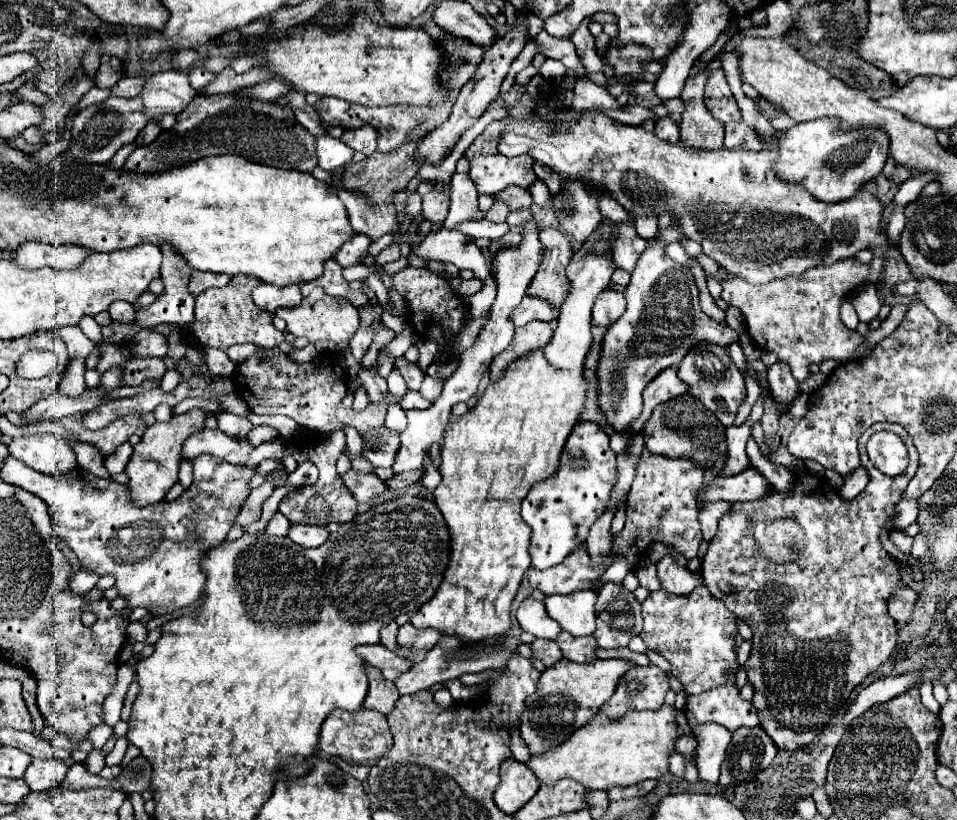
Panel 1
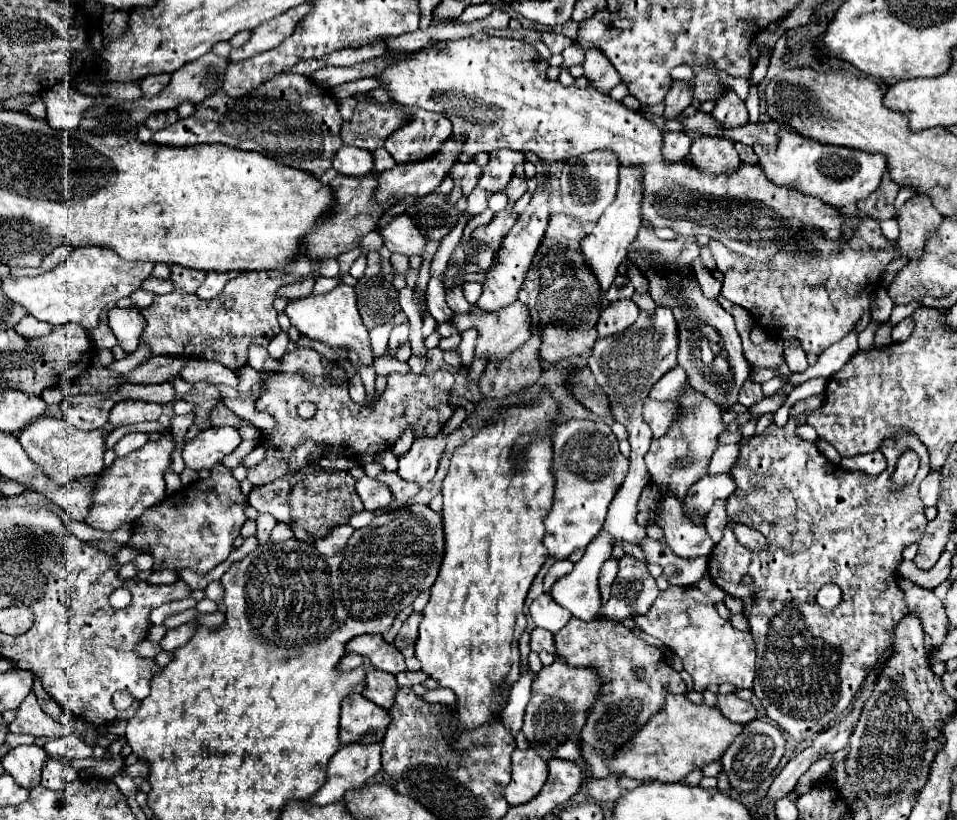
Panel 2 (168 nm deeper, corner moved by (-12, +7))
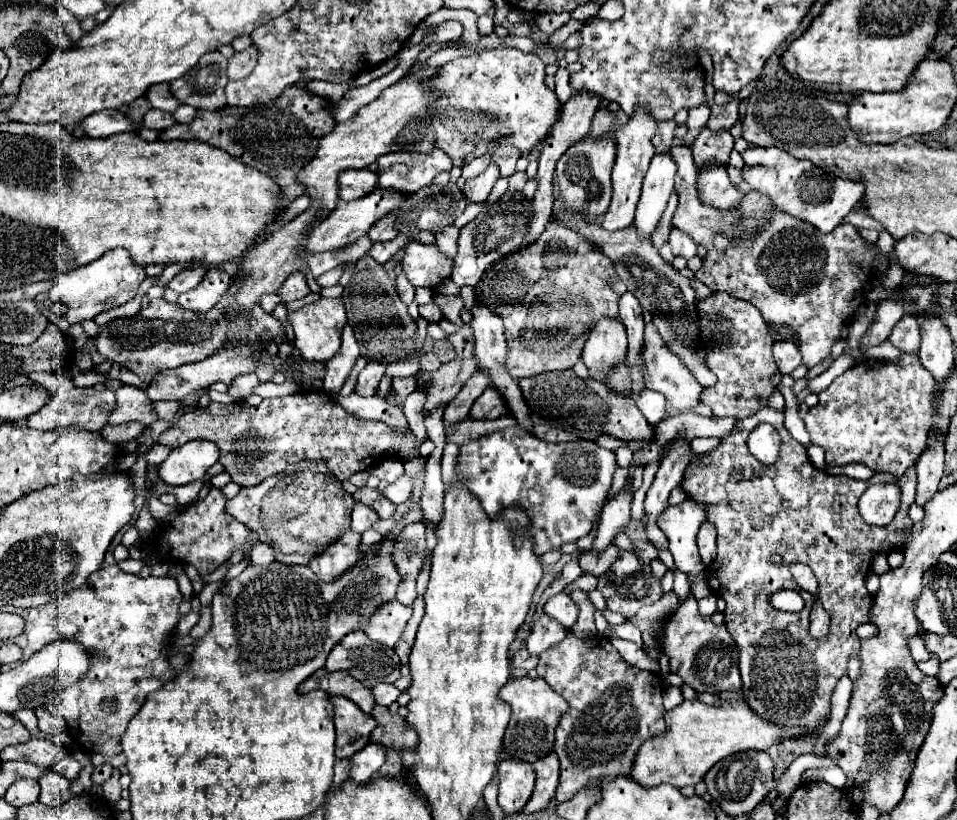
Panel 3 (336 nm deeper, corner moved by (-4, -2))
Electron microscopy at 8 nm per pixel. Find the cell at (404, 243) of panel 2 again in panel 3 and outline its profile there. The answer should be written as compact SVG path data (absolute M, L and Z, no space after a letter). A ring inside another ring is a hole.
M410 240L402 250L404 256L400 268L412 286L434 288L444 276L452 272L452 260L448 260L436 248L436 244L424 246L416 240Z

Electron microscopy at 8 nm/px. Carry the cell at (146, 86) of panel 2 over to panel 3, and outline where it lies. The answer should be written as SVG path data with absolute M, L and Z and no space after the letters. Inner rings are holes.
M156 84L150 86L150 90L146 92L146 100L152 104L152 108L164 110L164 112L174 112L178 108L176 98L172 98L168 84Z

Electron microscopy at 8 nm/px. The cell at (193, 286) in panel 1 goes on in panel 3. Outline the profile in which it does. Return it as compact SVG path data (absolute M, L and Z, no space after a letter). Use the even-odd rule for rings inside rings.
M208 270L208 274L202 278L202 282L186 292L180 294L178 304L186 310L194 310L194 312L208 312L218 300L220 296L226 292L230 284L230 274L224 270Z

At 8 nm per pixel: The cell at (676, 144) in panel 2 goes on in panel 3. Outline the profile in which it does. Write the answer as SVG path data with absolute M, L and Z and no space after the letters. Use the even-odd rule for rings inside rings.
M668 152L654 154L644 178L642 196L634 220L638 232L644 238L648 238L660 222L666 202L674 190L674 176L676 176L676 162L672 160L672 156Z

